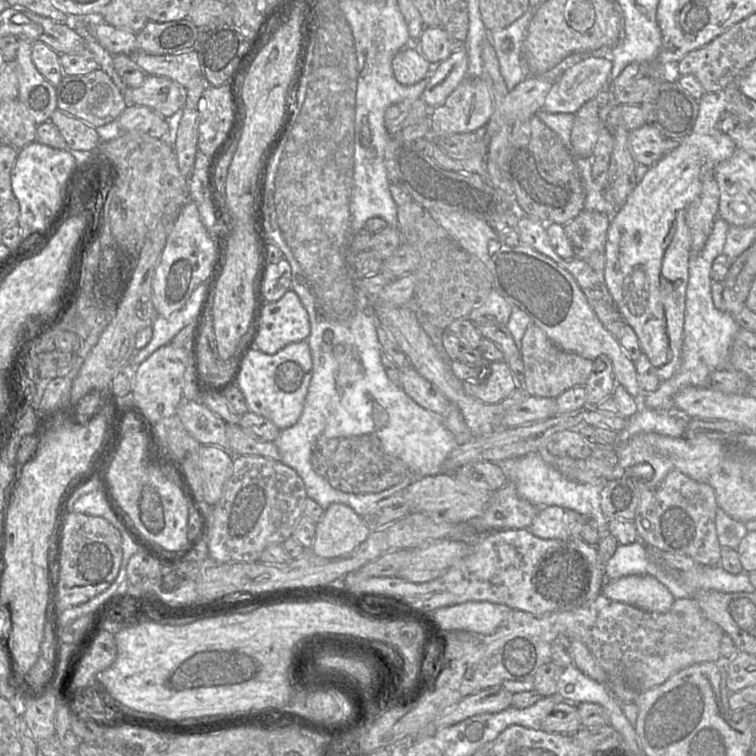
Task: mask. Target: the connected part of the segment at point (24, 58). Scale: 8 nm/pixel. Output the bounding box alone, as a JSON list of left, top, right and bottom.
[18,39,57,124]

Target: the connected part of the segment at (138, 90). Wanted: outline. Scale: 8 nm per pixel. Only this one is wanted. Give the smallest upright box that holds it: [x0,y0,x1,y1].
[123,76,186,119]

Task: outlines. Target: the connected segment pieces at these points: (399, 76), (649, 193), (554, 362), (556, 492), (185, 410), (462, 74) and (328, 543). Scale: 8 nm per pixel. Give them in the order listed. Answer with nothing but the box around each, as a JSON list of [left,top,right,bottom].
[[392,49,432,85],[604,90,737,381],[519,324,593,399],[499,447,610,540],[177,400,230,453],[421,48,468,108],[311,503,370,558]]

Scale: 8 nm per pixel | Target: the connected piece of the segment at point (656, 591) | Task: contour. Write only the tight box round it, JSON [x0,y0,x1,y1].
[602,575,676,613]

